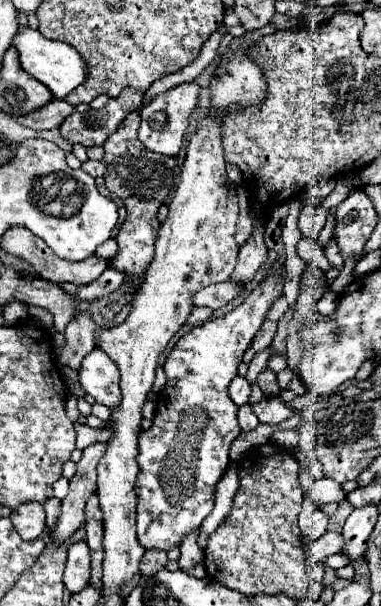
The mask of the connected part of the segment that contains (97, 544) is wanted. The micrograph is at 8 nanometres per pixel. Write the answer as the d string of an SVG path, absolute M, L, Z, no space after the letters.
M93 493L85 507L85 531L87 545L91 549L91 583L99 589L99 565L103 561L103 517L99 517L99 499Z

